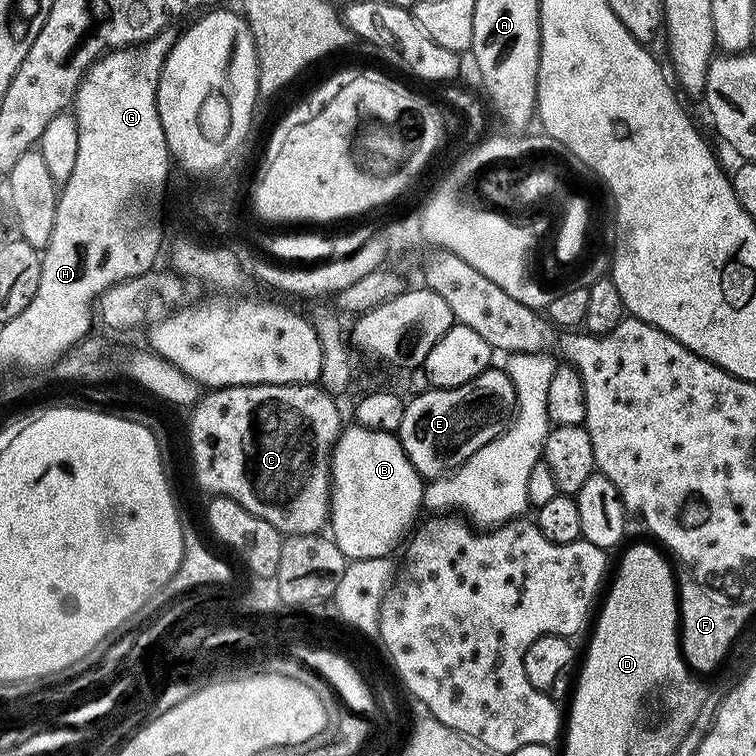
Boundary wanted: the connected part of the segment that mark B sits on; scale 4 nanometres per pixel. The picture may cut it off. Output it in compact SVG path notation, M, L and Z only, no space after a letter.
M357 423L351 427L341 431L332 451L330 532L349 561L384 558L394 553L396 543L417 523L425 481L420 480L421 469L406 458L399 435L375 432Z

